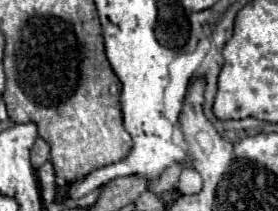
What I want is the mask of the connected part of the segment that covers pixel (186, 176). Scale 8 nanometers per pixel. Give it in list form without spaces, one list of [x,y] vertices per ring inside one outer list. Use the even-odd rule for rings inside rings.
[[[185,167],[185,169],[181,171],[181,175],[179,175],[177,191],[179,191],[181,195],[191,195],[191,193],[199,193],[199,191],[201,191],[201,185],[203,185],[201,175],[199,175],[195,169]]]

